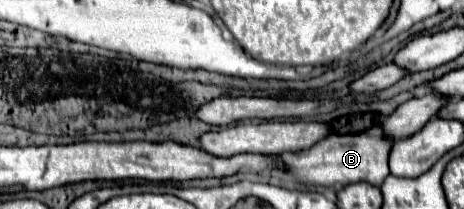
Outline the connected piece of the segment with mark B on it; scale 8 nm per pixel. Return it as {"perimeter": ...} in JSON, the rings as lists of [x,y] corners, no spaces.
{"perimeter":[[[374,127],[370,131],[358,135],[332,135],[314,147],[300,153],[282,153],[284,163],[288,165],[288,173],[302,183],[314,185],[350,185],[358,181],[366,181],[370,185],[382,185],[384,177],[388,177],[388,155],[392,149],[392,141],[382,137],[382,129]]]}

